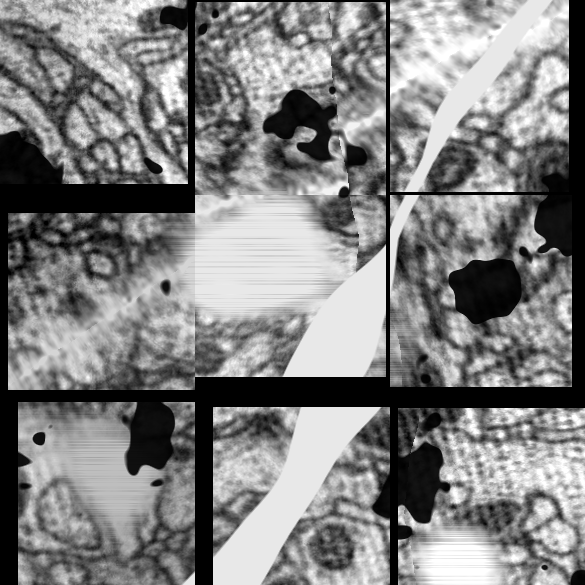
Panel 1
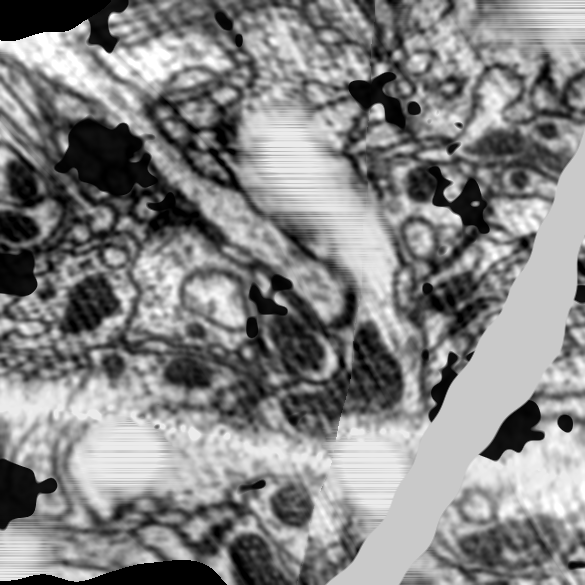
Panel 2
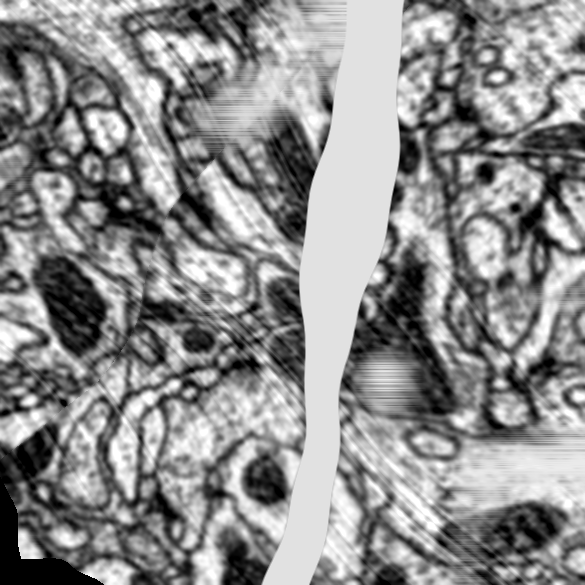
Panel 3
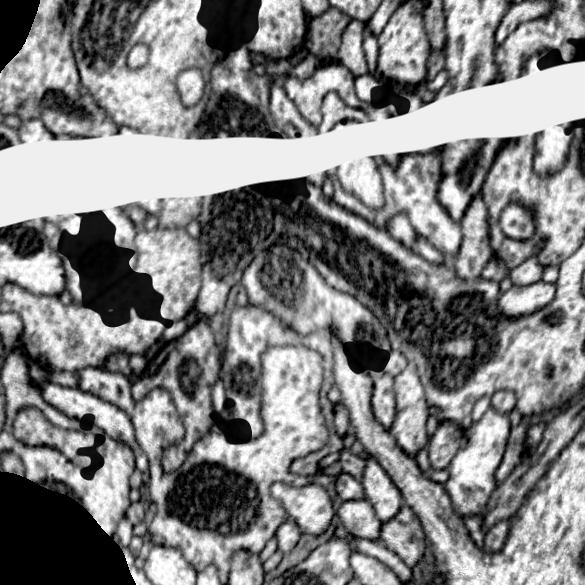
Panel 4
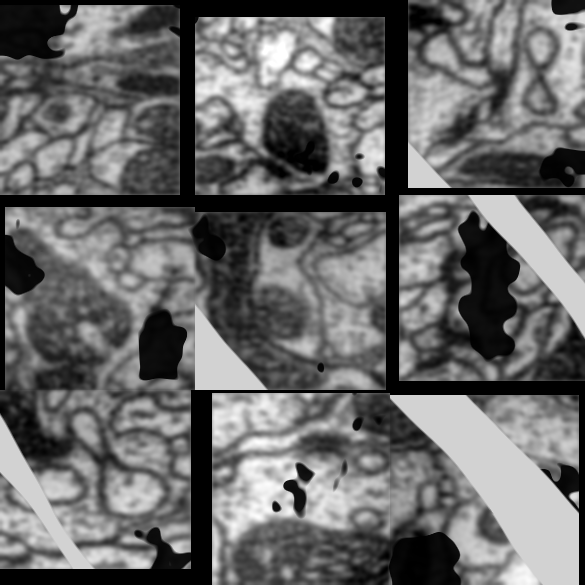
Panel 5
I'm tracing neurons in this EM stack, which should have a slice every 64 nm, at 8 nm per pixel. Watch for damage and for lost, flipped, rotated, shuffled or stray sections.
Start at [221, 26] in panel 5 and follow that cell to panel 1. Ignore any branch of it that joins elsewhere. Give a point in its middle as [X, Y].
[132, 163]

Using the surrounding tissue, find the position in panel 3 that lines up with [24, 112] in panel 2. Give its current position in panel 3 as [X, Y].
[47, 86]

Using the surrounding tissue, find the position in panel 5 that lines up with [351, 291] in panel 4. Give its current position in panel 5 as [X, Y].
[253, 247]

